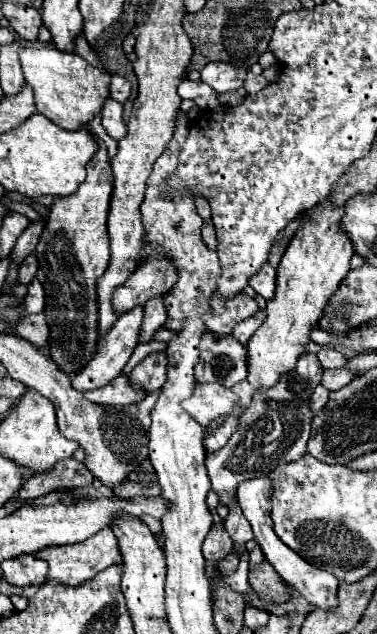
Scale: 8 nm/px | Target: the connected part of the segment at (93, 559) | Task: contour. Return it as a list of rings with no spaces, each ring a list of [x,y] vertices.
[[[109,528],[97,532],[97,536],[91,536],[89,540],[85,540],[81,544],[69,544],[65,548],[45,548],[45,550],[37,552],[35,556],[49,564],[47,580],[57,580],[57,582],[69,584],[69,586],[79,586],[79,584],[91,580],[97,572],[123,562],[119,546],[117,546],[117,538],[115,538],[113,530],[109,530]]]

